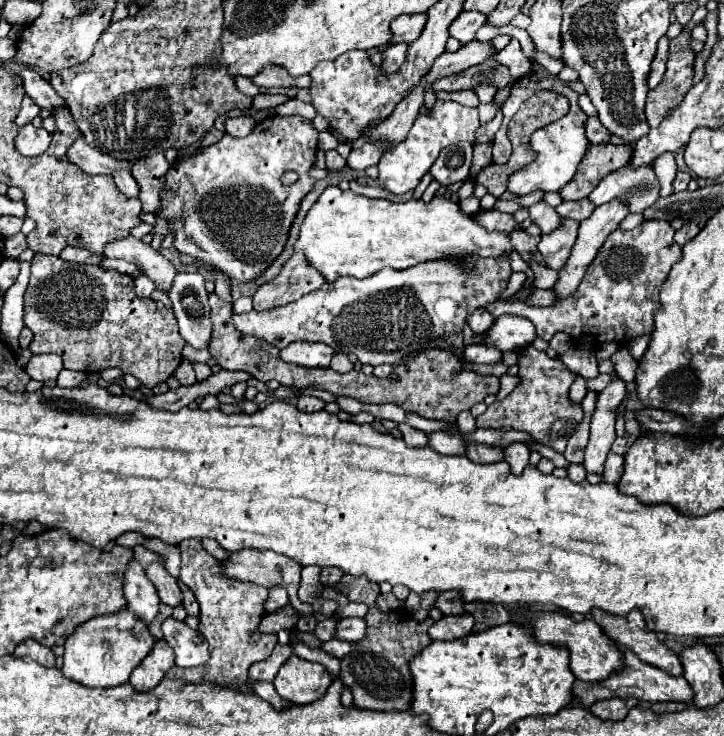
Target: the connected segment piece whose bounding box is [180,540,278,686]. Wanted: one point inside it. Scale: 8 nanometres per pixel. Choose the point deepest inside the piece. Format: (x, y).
(230, 610)

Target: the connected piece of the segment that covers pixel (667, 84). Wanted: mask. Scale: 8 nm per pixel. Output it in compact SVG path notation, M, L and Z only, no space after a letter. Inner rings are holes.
M682 30L674 40L670 40L670 56L666 62L666 74L660 88L648 92L646 118L650 128L660 126L660 122L672 114L676 106L684 100L684 94L692 88L694 76L694 50L690 48L692 30Z

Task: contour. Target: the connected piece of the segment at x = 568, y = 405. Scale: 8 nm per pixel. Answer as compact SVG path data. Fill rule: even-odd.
M528 346L520 352L518 366L518 376L522 378L522 382L504 400L490 404L488 410L476 418L476 424L478 428L526 432L534 438L534 442L550 446L552 450L562 454L568 438L582 420L582 408L568 398L568 390L576 380L576 374L570 372L560 358L552 360L546 356L546 352L540 352L534 346Z

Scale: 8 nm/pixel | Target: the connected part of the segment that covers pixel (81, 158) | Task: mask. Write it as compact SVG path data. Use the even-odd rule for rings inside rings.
M78 138L68 148L68 156L66 158L86 174L112 174L116 168L128 168L130 170L130 162L114 160L112 156L106 156L100 150L96 150L90 144L86 144L82 138Z

